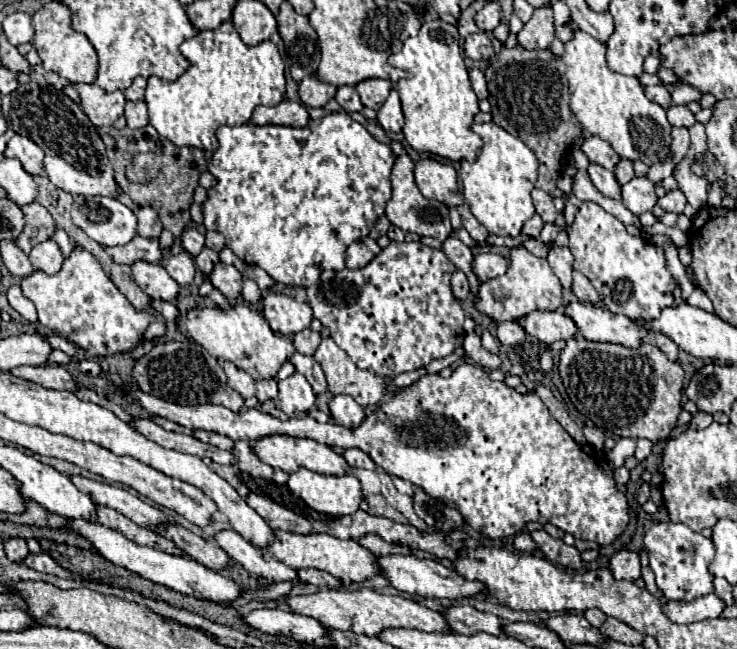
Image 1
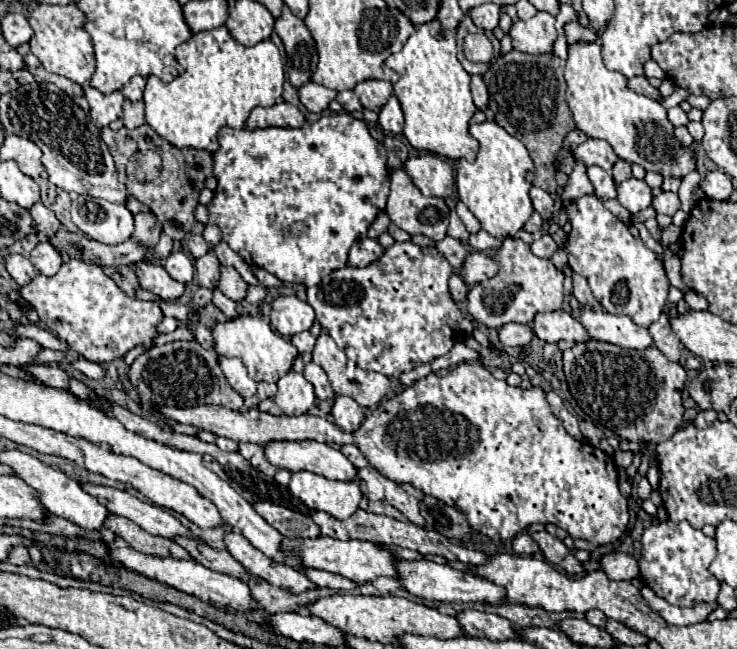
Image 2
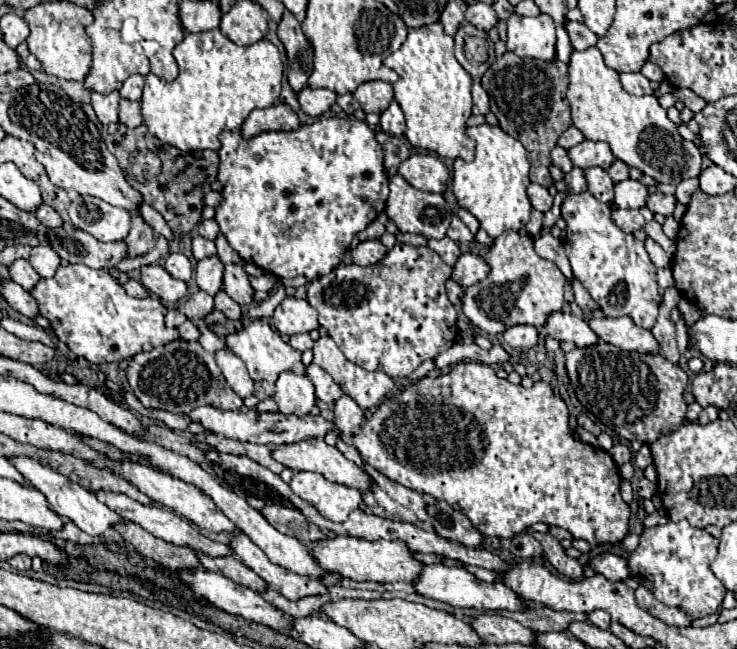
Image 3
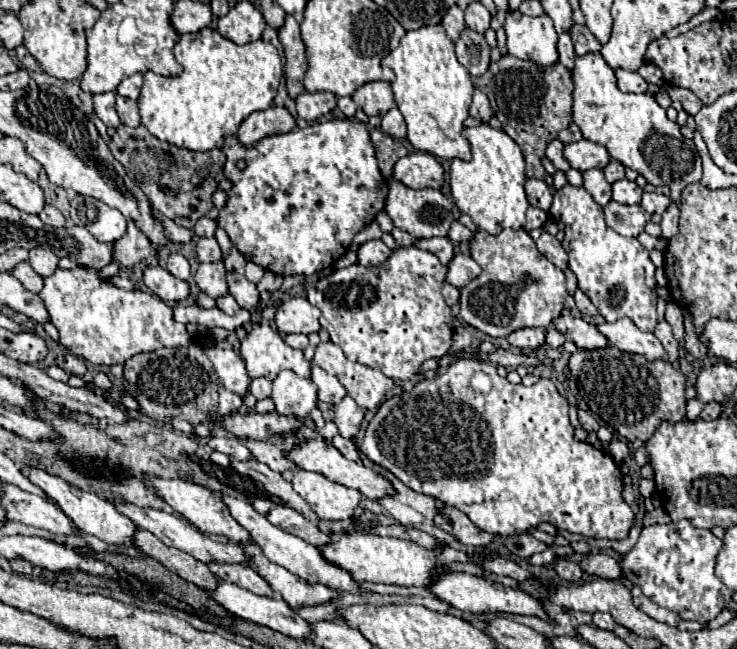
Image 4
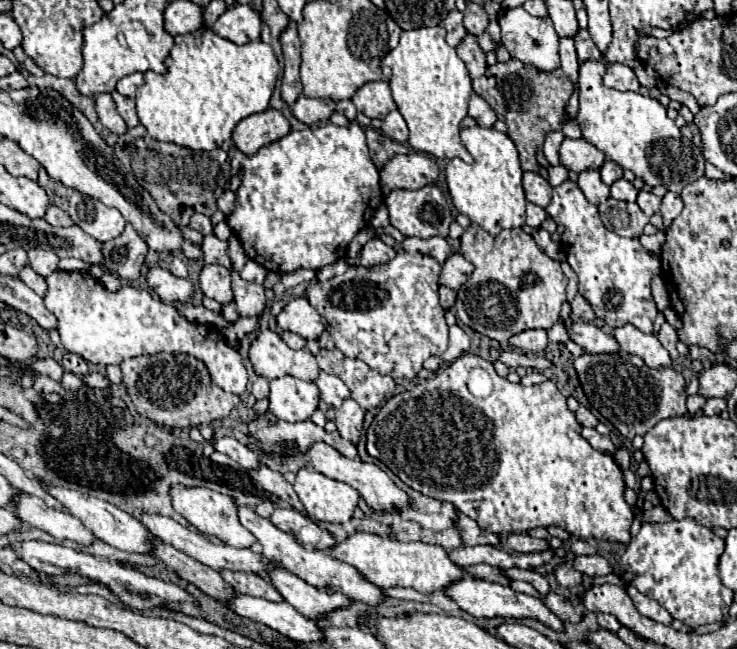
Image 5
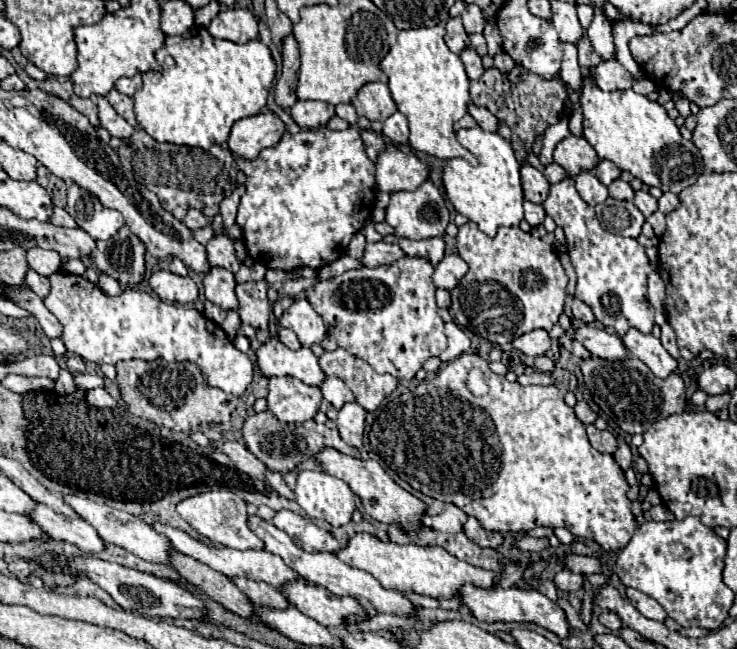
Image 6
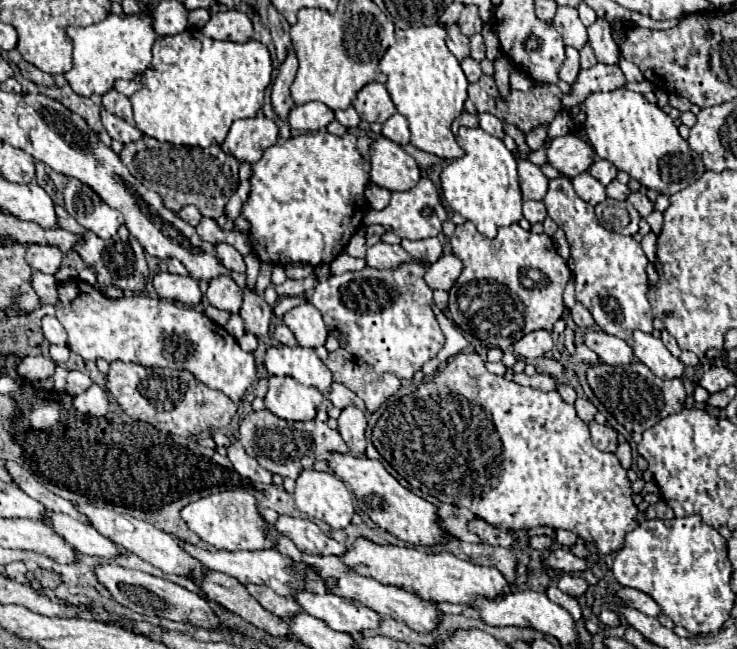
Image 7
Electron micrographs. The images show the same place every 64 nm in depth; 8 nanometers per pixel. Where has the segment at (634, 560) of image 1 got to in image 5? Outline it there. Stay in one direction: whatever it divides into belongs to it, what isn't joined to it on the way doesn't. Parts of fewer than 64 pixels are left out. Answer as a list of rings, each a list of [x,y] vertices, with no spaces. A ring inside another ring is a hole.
[[[576,556],[574,558],[574,568],[582,574],[588,574],[588,576],[608,576],[612,574],[612,564],[604,558],[604,556]]]

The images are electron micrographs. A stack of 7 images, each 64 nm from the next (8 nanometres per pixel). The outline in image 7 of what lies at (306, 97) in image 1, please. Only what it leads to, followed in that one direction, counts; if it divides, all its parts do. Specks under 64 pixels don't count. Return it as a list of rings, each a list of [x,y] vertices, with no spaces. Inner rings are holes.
[[[306,102],[306,104],[294,106],[290,110],[288,120],[290,120],[290,126],[296,130],[314,132],[314,130],[326,128],[334,120],[334,112],[322,102]]]

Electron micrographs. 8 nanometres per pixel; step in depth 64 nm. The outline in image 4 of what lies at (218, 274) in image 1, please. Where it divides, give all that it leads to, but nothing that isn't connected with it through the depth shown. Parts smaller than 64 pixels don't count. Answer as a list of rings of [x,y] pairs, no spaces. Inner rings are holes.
[[[232,248],[230,256],[224,260],[226,264],[226,282],[228,282],[228,292],[234,296],[234,300],[238,302],[240,308],[246,308],[246,310],[254,310],[260,302],[260,294],[256,290],[254,284],[250,284],[250,280],[244,276],[244,264],[246,264],[246,258],[236,250]]]

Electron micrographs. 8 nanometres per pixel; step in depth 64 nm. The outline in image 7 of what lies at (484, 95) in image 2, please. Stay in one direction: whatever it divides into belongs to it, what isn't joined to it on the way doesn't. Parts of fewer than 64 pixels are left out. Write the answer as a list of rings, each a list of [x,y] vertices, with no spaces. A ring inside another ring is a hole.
[[[478,112],[476,116],[478,116],[480,128],[482,128],[484,132],[488,132],[488,134],[492,134],[492,136],[496,136],[496,138],[504,138],[502,122],[500,122],[496,116],[492,116],[492,114],[488,114],[488,112]]]

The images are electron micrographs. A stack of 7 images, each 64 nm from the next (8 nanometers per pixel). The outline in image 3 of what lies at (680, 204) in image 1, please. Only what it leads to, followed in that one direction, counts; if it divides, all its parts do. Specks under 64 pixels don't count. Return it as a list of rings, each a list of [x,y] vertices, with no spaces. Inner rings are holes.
[[[656,192],[656,194],[648,196],[646,208],[652,210],[652,212],[658,212],[658,214],[664,214],[664,216],[672,216],[674,208],[676,208],[676,198],[672,194],[666,196],[666,194]]]

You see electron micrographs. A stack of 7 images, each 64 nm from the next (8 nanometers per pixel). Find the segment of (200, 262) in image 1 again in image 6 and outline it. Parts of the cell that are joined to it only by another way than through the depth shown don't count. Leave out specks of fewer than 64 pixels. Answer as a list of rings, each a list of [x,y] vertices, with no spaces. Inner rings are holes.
[[[216,266],[210,268],[204,274],[204,282],[202,284],[204,284],[204,296],[206,296],[206,300],[218,304],[224,310],[238,308],[236,294],[234,294],[236,280],[234,280],[234,274],[228,272],[226,268],[216,268]]]

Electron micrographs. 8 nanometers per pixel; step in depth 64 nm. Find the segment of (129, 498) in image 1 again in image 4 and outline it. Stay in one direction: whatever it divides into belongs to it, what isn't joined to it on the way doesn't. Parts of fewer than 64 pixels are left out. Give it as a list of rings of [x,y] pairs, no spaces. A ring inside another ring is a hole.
[[[118,502],[114,504],[114,508],[128,516],[136,526],[152,532],[156,538],[160,538],[166,546],[174,546],[178,550],[184,550],[188,554],[192,554],[194,558],[198,558],[200,562],[240,562],[240,564],[246,564],[246,558],[244,558],[244,552],[240,552],[240,546],[238,544],[232,544],[232,542],[226,542],[226,544],[220,544],[220,542],[212,542],[206,534],[202,534],[196,526],[192,526],[188,520],[184,518],[178,518],[174,514],[168,514],[168,512],[162,512],[162,510],[152,510],[152,508],[140,508],[140,506],[134,506],[130,502]]]

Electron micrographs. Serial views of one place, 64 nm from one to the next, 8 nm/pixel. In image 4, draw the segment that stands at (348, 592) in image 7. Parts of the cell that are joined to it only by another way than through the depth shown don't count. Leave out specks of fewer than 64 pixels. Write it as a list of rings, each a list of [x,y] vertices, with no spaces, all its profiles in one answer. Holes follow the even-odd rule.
[[[216,492],[216,496],[228,506],[232,518],[234,518],[244,530],[248,530],[250,538],[262,548],[262,552],[266,554],[266,558],[268,558],[270,562],[274,562],[274,564],[278,564],[278,566],[284,566],[288,572],[292,572],[292,574],[296,574],[296,576],[300,576],[300,578],[304,578],[304,580],[308,580],[308,582],[318,582],[318,584],[330,586],[330,588],[334,588],[334,590],[348,590],[348,592],[354,592],[354,594],[364,592],[364,590],[358,588],[358,582],[354,582],[352,576],[348,576],[348,572],[344,572],[342,568],[336,568],[334,564],[328,564],[328,562],[322,558],[322,554],[320,554],[318,548],[314,548],[312,544],[300,540],[298,536],[292,536],[292,534],[276,528],[274,524],[270,524],[270,522],[266,520],[266,516],[258,514],[258,512],[252,508],[252,504],[248,504],[248,502],[244,502],[244,500],[238,500],[238,498],[234,498],[234,496],[222,494],[222,492]]]

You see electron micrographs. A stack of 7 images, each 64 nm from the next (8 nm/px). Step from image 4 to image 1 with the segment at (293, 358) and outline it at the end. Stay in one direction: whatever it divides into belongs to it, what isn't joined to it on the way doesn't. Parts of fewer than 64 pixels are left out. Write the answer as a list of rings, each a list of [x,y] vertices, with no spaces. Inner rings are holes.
[[[238,302],[230,308],[190,308],[180,312],[178,330],[182,336],[206,348],[216,360],[230,360],[244,372],[248,372],[254,380],[274,378],[280,366],[296,352],[292,340],[282,334],[274,334],[264,316],[250,308],[246,302]]]

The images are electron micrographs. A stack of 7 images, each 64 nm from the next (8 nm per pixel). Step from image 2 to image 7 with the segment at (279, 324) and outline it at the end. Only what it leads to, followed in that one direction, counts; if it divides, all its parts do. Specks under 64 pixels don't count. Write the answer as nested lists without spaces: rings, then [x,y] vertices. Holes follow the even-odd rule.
[[[310,302],[294,306],[290,312],[284,314],[282,322],[294,332],[298,344],[304,348],[316,348],[326,342],[326,324],[320,312]]]

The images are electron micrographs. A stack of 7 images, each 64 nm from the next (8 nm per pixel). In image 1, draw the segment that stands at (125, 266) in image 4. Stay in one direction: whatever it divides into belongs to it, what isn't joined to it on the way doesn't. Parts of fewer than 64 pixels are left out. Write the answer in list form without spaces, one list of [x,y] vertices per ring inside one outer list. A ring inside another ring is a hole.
[[[142,206],[136,210],[138,216],[138,234],[144,238],[158,238],[162,232],[162,224],[158,212],[152,206]]]

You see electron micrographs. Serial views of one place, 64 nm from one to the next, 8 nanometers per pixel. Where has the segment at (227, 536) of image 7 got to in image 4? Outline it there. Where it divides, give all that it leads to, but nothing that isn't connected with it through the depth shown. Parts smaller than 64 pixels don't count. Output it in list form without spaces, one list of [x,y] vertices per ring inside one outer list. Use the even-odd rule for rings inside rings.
[[[144,474],[144,484],[152,490],[156,490],[156,494],[166,500],[180,516],[184,516],[188,522],[196,522],[194,526],[204,532],[204,534],[224,534],[228,538],[232,538],[232,542],[236,544],[244,544],[244,540],[250,540],[250,534],[230,516],[228,508],[224,508],[222,500],[210,492],[208,488],[194,484],[194,482],[186,482],[180,478],[160,478],[154,474]]]

